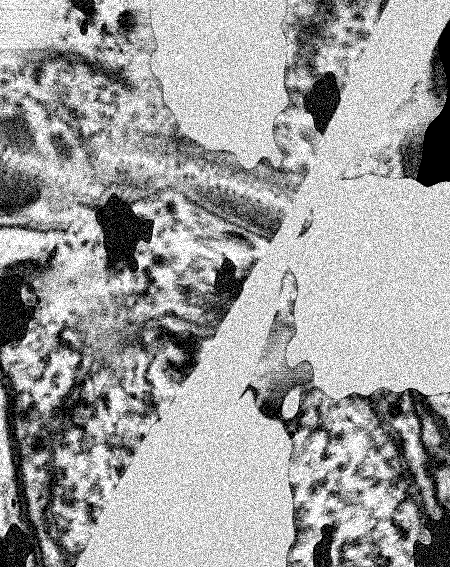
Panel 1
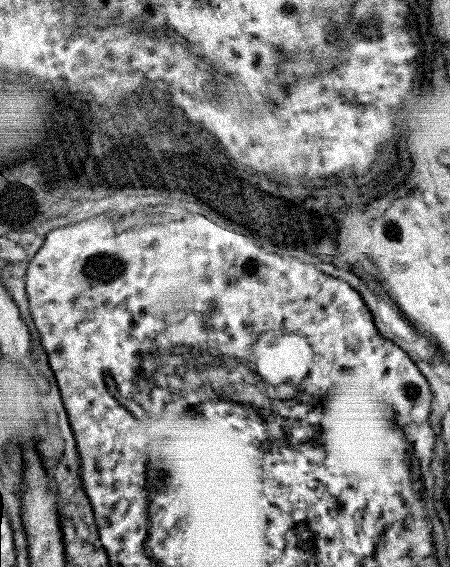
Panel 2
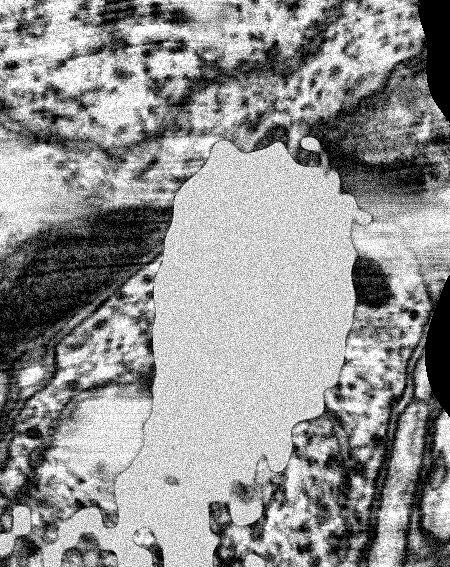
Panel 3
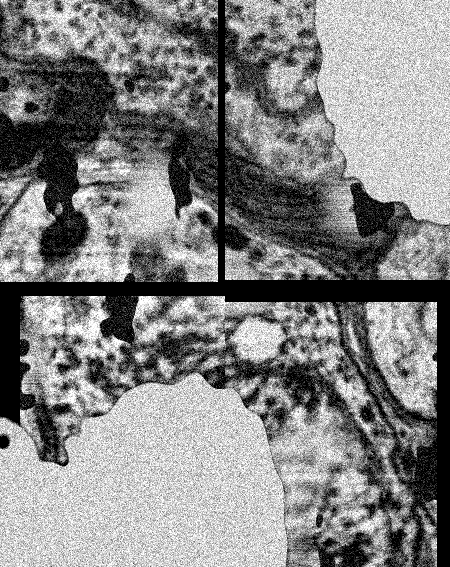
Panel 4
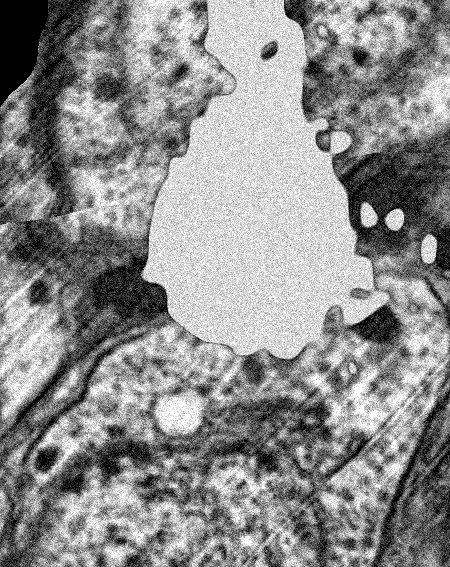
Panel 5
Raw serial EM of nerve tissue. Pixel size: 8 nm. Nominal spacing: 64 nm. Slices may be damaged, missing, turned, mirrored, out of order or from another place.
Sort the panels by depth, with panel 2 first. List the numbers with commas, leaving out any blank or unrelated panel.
2, 5, 4, 1, 3

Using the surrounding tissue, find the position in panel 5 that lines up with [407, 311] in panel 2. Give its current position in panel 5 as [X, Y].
[52, 374]

